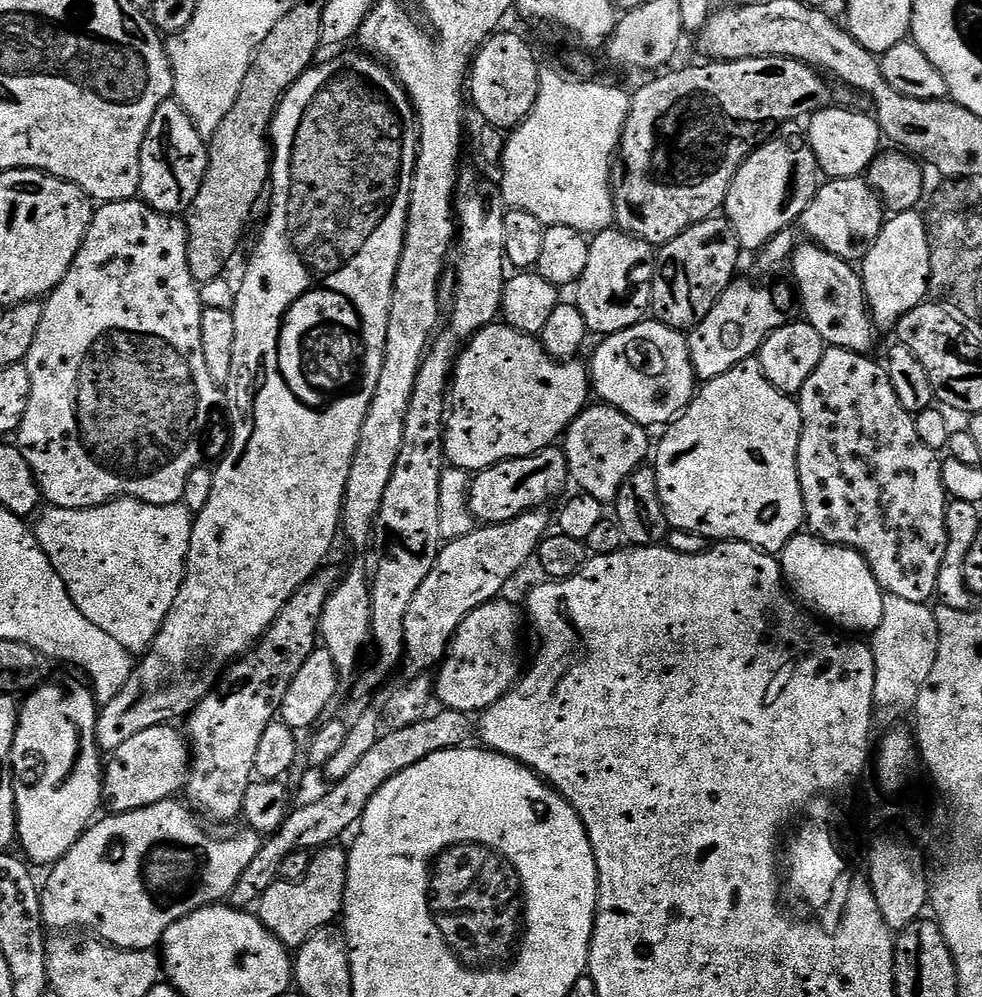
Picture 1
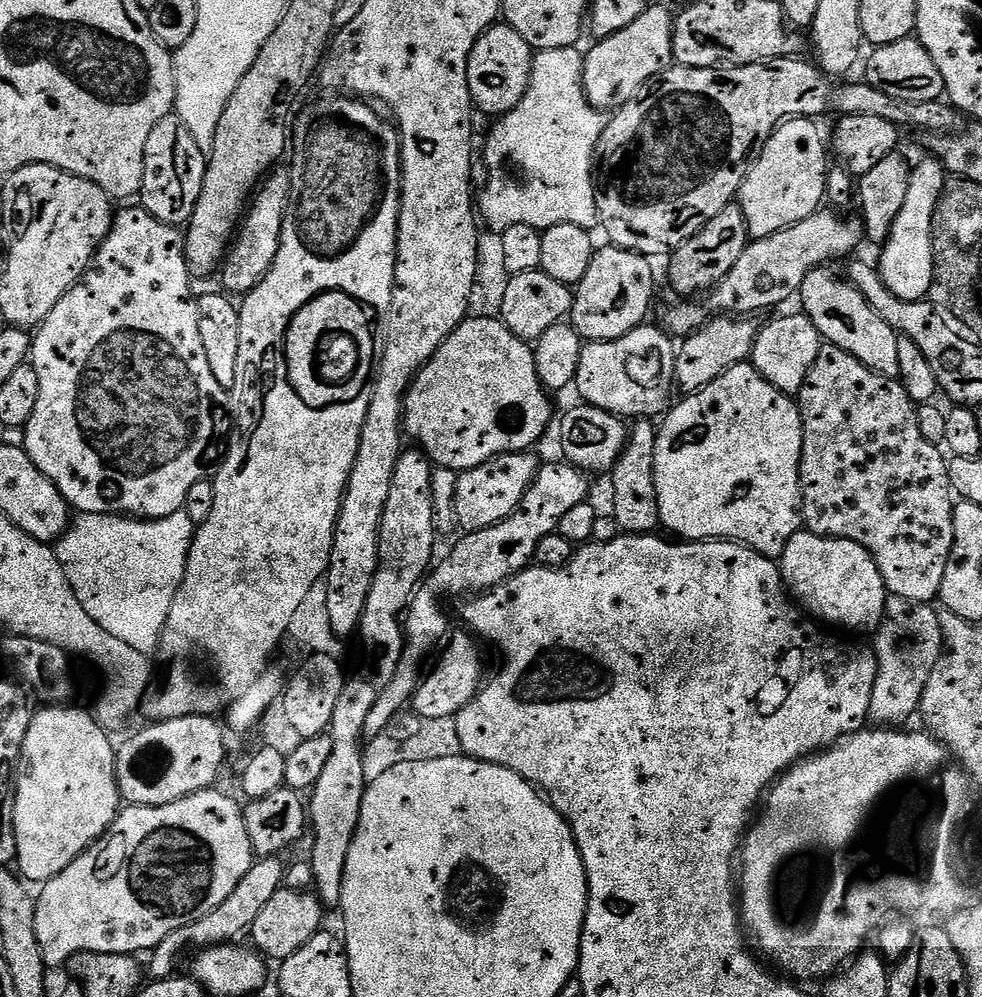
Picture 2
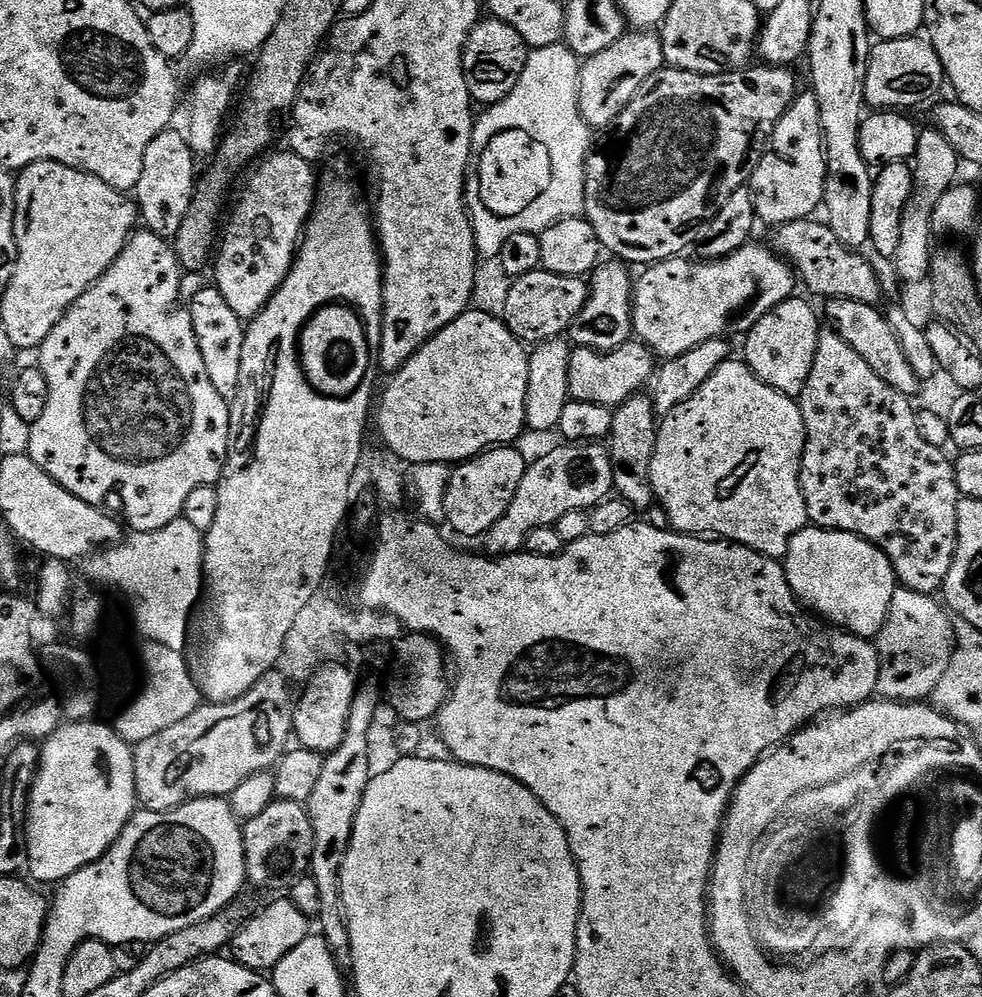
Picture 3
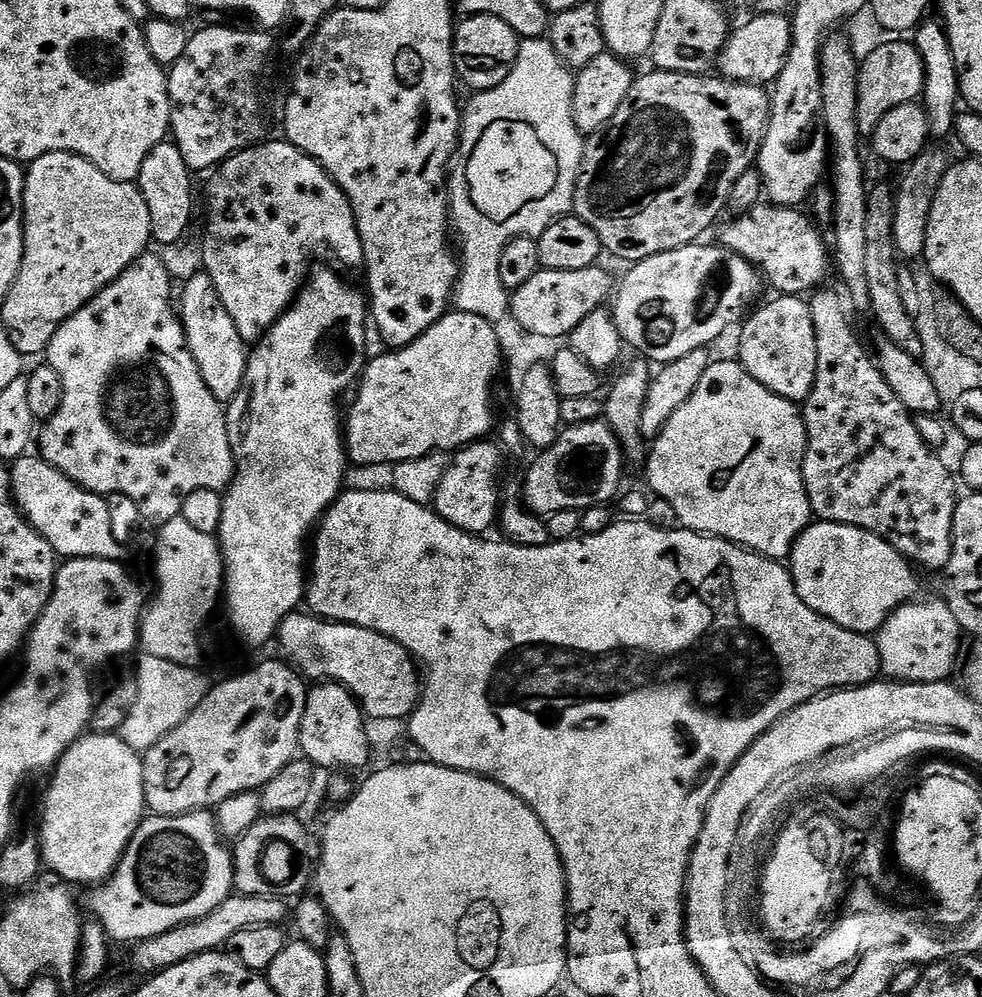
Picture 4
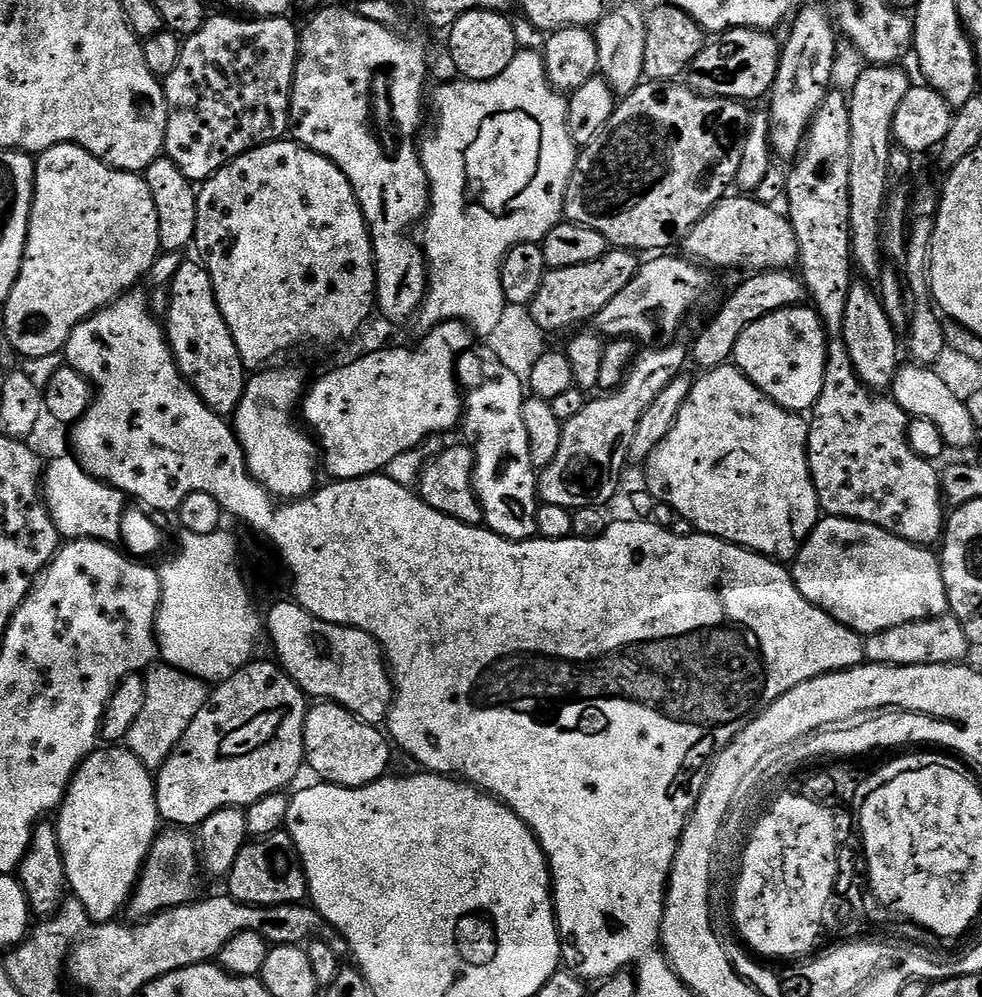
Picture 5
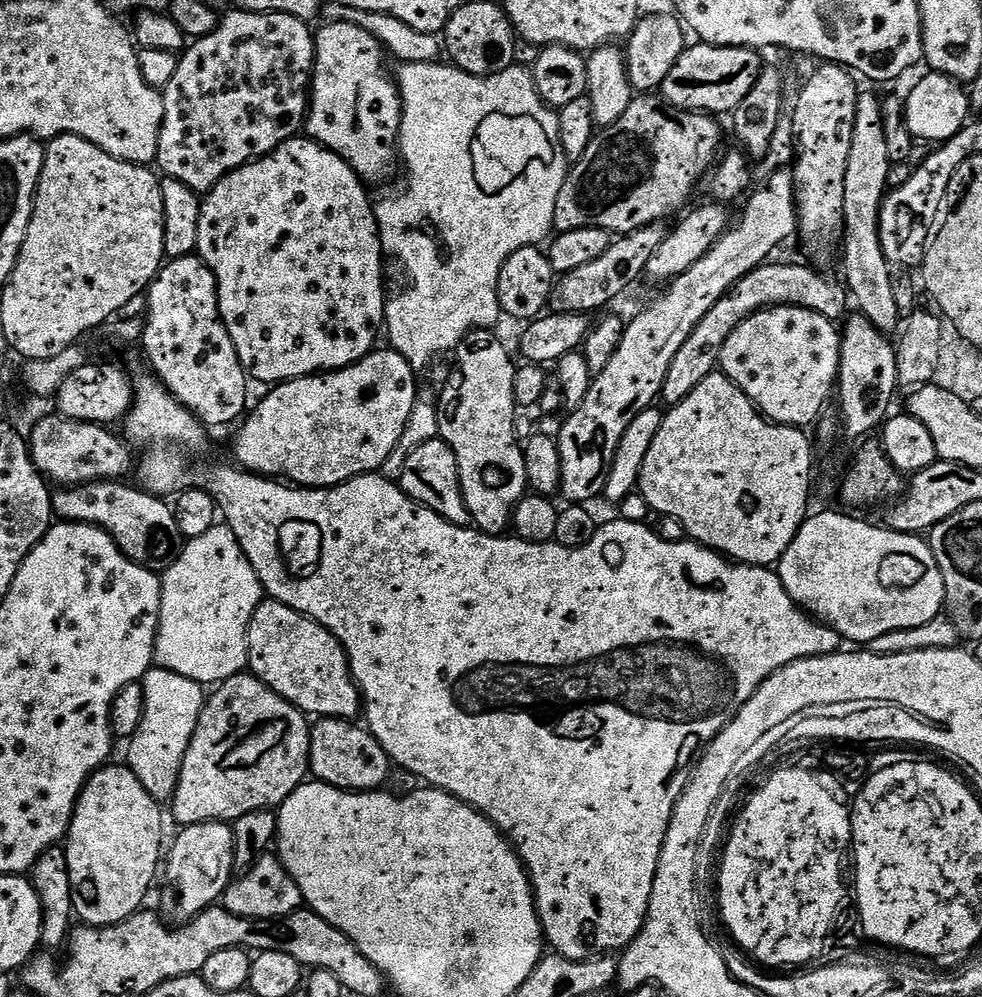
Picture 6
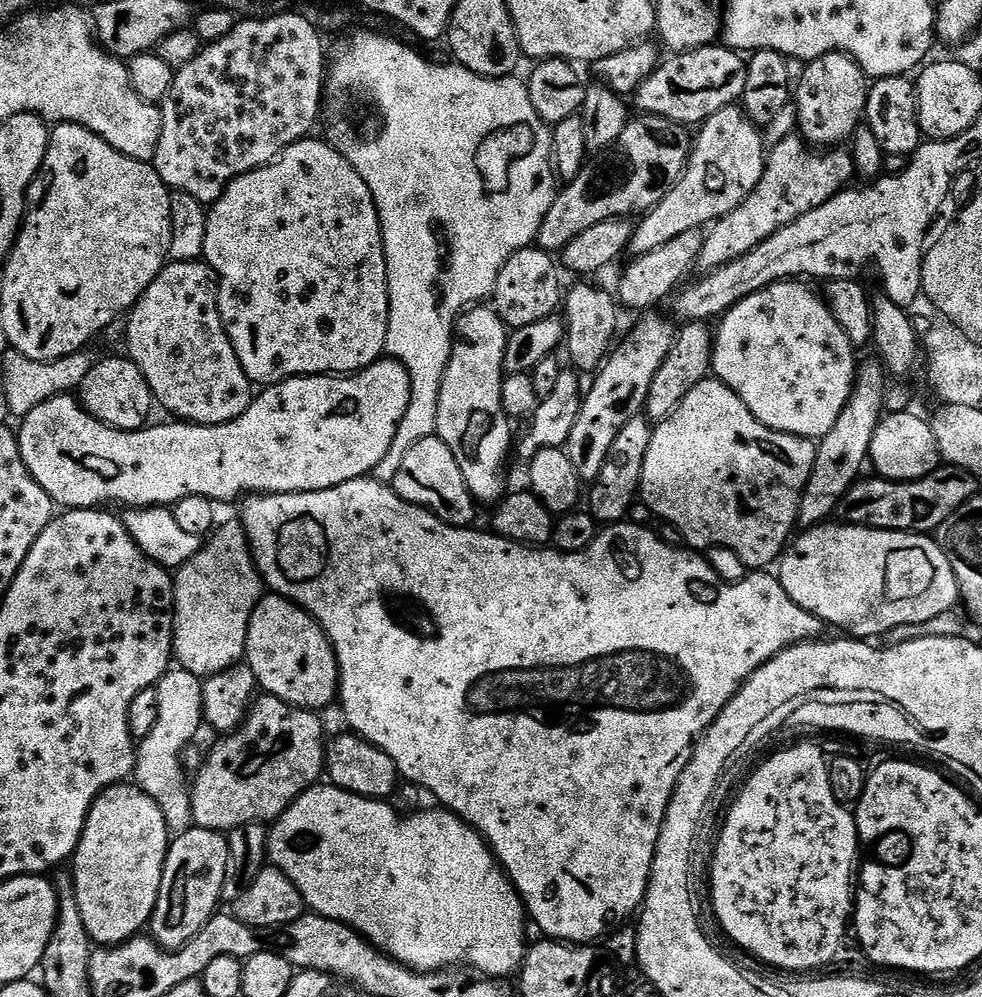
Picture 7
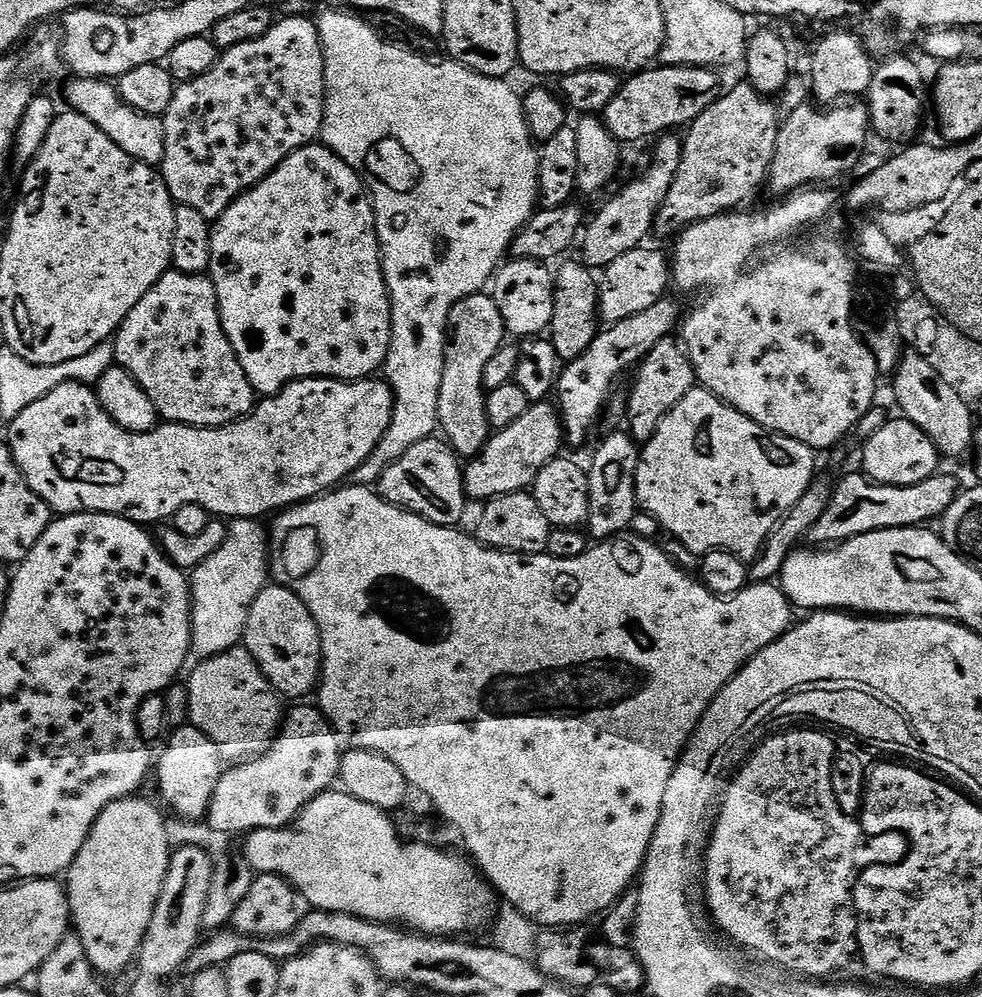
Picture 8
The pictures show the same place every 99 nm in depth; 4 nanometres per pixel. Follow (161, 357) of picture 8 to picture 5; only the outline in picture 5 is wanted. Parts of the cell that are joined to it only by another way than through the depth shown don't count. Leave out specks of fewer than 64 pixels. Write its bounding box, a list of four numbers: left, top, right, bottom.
[166,260,246,418]

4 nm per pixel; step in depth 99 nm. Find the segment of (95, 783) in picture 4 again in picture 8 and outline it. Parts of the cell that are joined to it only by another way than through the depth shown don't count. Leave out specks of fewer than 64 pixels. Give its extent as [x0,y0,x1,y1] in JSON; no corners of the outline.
[66,794,168,977]

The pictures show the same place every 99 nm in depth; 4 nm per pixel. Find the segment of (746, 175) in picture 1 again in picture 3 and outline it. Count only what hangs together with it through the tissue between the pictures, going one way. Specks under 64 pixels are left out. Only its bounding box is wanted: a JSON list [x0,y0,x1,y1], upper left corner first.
[750,90,826,226]

